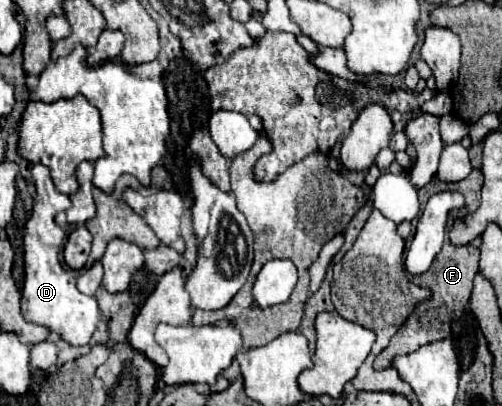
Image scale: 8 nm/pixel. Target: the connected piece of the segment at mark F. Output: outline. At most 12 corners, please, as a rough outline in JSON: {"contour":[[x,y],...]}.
{"contour":[[445,243],[423,287],[431,299],[375,357],[393,357],[450,335],[469,303],[479,249]]}

